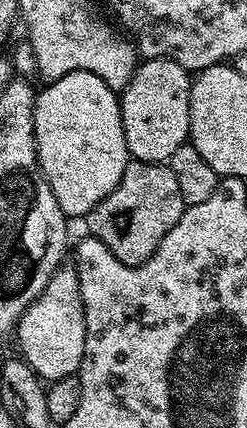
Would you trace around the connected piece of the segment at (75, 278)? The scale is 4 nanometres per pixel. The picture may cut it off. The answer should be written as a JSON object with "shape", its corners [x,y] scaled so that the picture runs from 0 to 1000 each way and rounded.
{"shape":[[[300,621],[239,624],[198,666],[130,703],[77,745],[73,792],[73,822],[162,886],[219,890],[316,869],[344,825],[344,722],[328,699],[320,638]]]}

